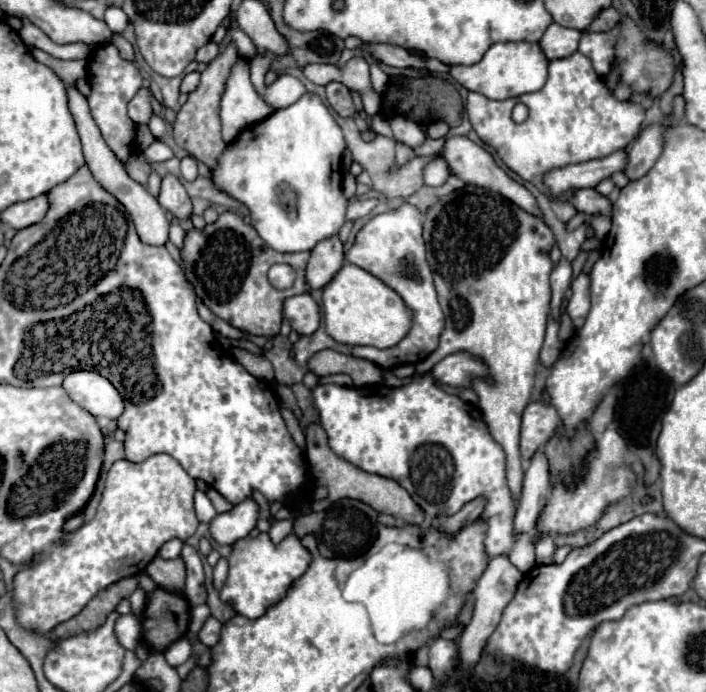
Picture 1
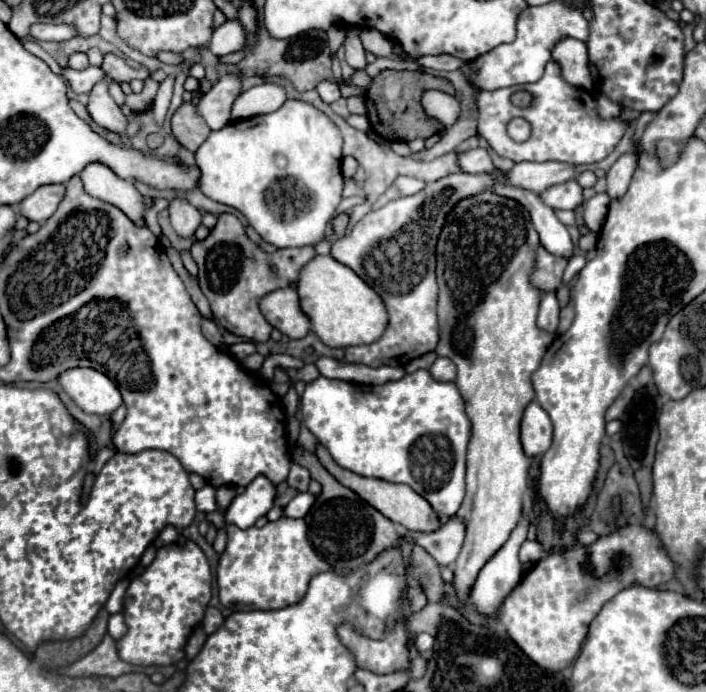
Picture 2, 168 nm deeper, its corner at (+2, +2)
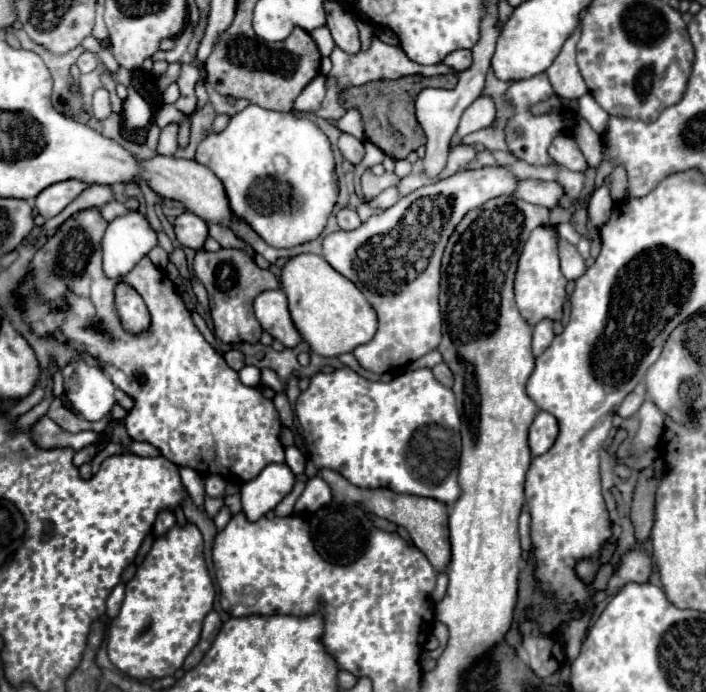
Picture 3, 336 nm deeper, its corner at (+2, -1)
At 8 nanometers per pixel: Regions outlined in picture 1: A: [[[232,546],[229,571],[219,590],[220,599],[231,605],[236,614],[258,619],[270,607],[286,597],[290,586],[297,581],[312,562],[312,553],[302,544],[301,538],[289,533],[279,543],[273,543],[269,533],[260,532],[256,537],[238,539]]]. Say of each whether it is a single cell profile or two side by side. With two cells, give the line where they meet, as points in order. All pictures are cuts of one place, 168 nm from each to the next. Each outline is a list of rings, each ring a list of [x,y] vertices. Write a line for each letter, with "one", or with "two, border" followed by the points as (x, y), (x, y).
A: one

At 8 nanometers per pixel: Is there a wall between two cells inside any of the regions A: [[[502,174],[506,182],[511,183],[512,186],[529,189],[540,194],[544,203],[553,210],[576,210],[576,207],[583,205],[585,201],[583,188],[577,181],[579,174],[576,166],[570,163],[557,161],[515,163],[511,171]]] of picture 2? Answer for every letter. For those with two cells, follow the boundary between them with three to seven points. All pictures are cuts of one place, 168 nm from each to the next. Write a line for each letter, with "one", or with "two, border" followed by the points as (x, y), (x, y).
A: two, border (576, 180), (568, 179), (550, 186), (540, 194)

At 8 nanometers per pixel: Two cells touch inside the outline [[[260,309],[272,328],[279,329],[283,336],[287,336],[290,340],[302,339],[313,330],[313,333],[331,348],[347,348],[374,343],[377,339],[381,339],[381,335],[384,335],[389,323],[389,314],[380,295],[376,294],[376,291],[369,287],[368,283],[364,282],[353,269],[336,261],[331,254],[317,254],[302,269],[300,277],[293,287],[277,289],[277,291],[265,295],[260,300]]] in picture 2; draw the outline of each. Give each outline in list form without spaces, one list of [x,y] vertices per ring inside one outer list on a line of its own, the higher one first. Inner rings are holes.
[[[317,254],[300,273],[297,283],[294,286],[297,295],[300,296],[301,310],[311,321],[311,330],[322,340],[326,346],[331,348],[347,348],[357,345],[368,345],[381,339],[389,323],[389,314],[385,303],[376,291],[369,287],[360,276],[347,267],[336,261],[334,256]]]
[[[295,287],[268,293],[260,300],[260,309],[272,328],[279,329],[290,340],[302,339],[311,331],[311,321],[301,310]]]

